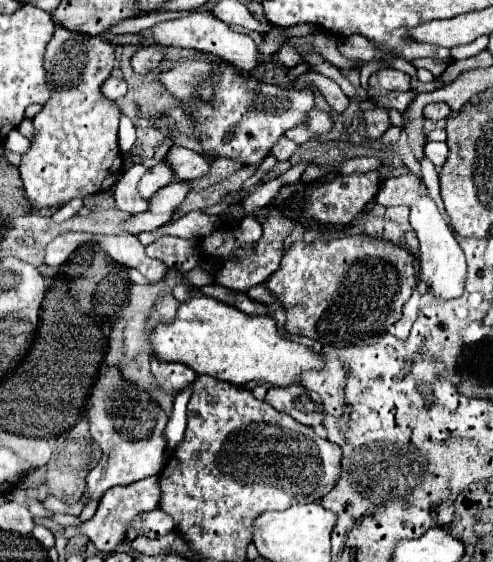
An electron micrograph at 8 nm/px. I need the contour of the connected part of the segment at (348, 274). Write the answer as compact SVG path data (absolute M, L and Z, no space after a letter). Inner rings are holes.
M356 237L344 239L322 239L322 241L296 241L282 257L282 263L270 279L264 281L266 289L282 303L286 313L284 329L290 335L310 337L322 345L352 347L352 345L374 345L378 343L388 327L392 327L400 315L402 305L410 299L412 287L418 275L418 259L386 241L366 241Z

